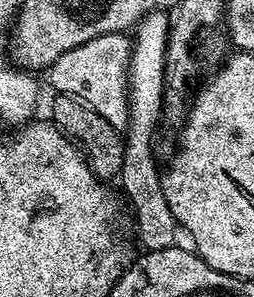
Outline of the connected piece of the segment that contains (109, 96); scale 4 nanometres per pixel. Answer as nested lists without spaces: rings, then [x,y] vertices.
[[[107,32],[74,50],[66,50],[46,70],[53,93],[78,98],[86,106],[98,110],[110,126],[124,130],[128,127],[128,63],[132,57],[132,41],[124,32]]]

